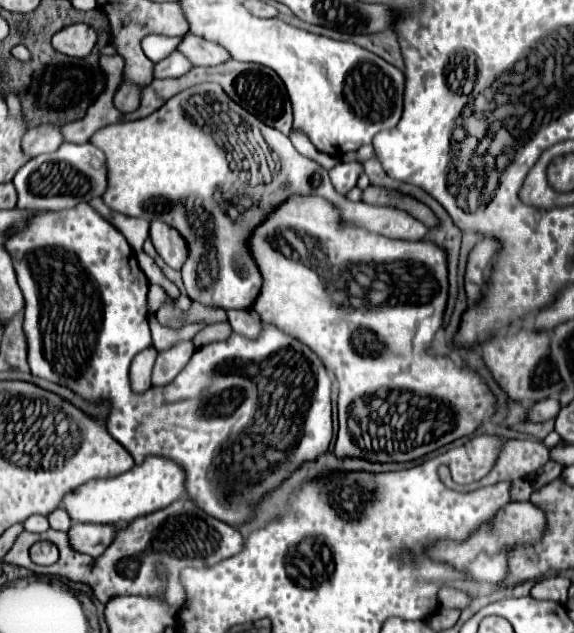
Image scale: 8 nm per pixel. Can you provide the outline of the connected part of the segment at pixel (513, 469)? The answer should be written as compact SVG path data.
M507 440L499 450L499 456L485 478L479 482L461 486L455 484L457 492L471 492L483 486L491 486L497 482L511 482L519 478L519 474L529 474L541 468L549 460L549 450L535 440Z

